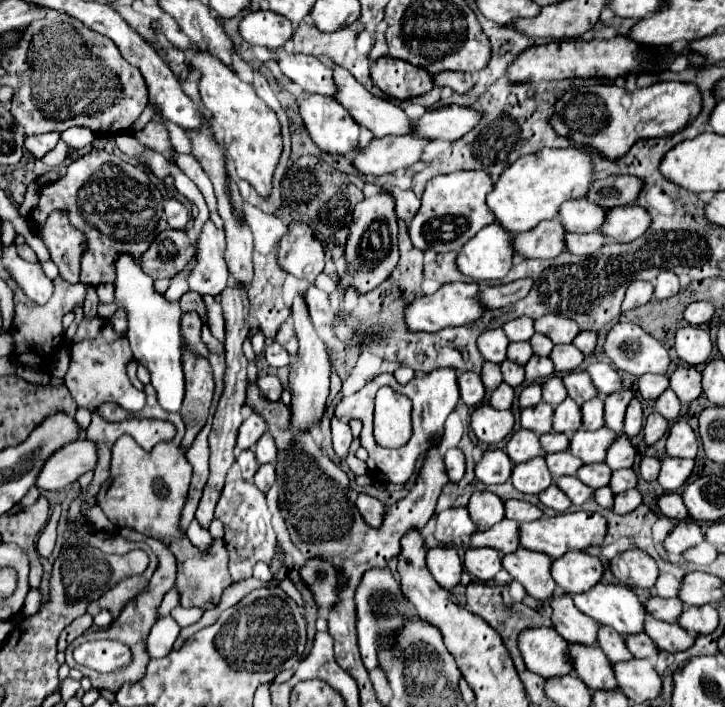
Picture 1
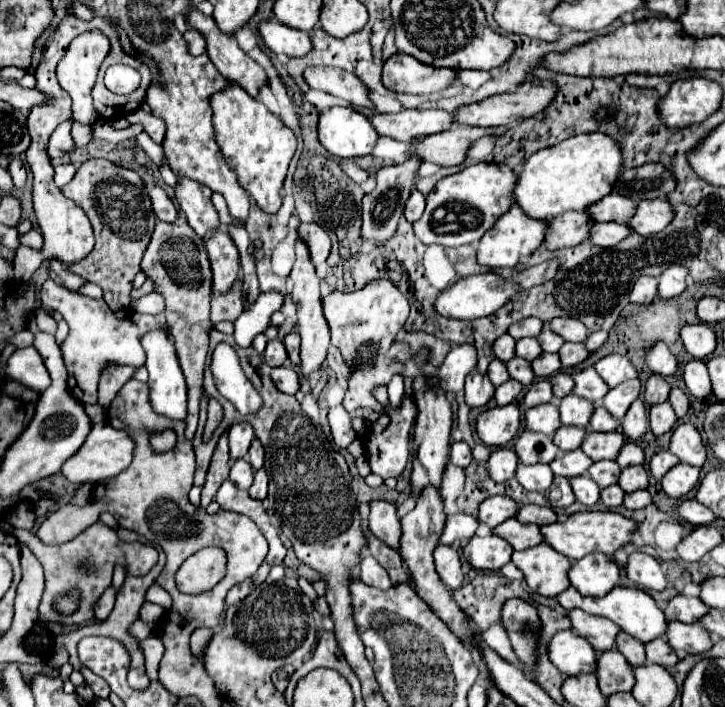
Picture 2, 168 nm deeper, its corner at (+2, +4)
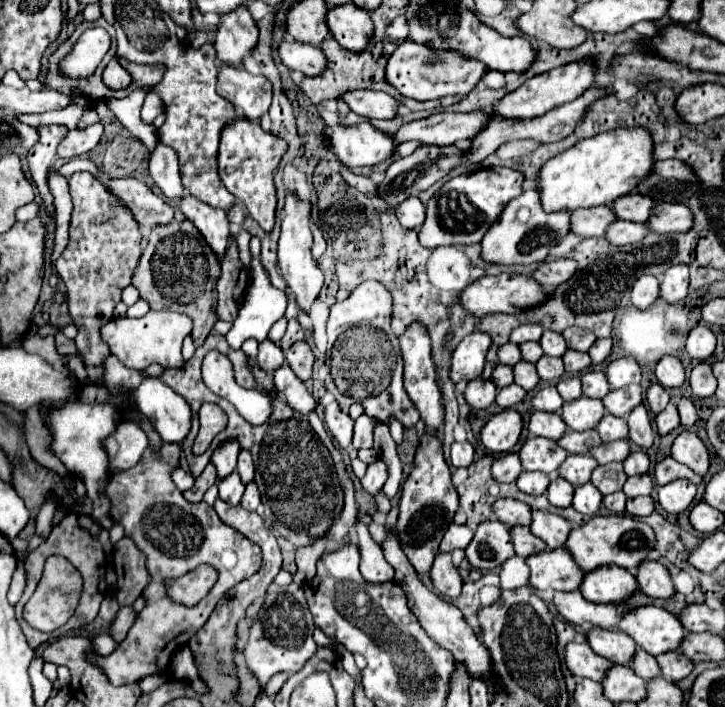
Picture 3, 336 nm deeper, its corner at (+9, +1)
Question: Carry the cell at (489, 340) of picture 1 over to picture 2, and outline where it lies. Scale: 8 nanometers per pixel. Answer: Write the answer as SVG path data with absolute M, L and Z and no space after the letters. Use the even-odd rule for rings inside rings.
M503 334L495 340L493 352L501 362L509 362L515 356L515 340L509 334Z

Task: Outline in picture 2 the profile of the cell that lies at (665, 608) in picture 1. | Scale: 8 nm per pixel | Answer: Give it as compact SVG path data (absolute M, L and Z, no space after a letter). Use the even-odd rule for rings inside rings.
M677 594L669 604L665 606L665 616L667 620L677 620L677 622L699 622L705 614L709 614L709 608L701 602L701 598L691 598Z

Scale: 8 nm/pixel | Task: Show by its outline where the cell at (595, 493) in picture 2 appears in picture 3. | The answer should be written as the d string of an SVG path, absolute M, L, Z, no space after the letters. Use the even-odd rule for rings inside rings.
M592 483L578 485L578 487L576 487L572 507L574 507L578 513L594 515L594 513L598 511L600 503L602 503L602 493L600 493Z

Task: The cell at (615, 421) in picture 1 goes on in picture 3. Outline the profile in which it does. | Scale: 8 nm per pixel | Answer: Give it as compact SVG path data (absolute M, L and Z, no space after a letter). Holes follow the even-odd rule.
M628 385L622 389L610 389L610 393L602 399L608 413L616 417L626 417L636 405L642 403L640 385Z

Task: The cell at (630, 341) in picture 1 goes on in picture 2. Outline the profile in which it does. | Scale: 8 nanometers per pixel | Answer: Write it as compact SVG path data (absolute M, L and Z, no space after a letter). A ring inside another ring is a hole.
M657 342L653 348L649 348L645 360L647 360L647 366L655 374L661 374L661 376L673 376L679 366L677 356L671 354L671 350L667 348L665 342Z

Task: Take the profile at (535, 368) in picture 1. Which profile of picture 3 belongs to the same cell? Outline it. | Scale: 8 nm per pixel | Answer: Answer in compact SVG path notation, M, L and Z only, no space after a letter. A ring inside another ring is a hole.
M542 355L536 363L536 371L538 371L542 381L554 381L554 379L560 379L564 375L564 365L562 365L560 357Z

